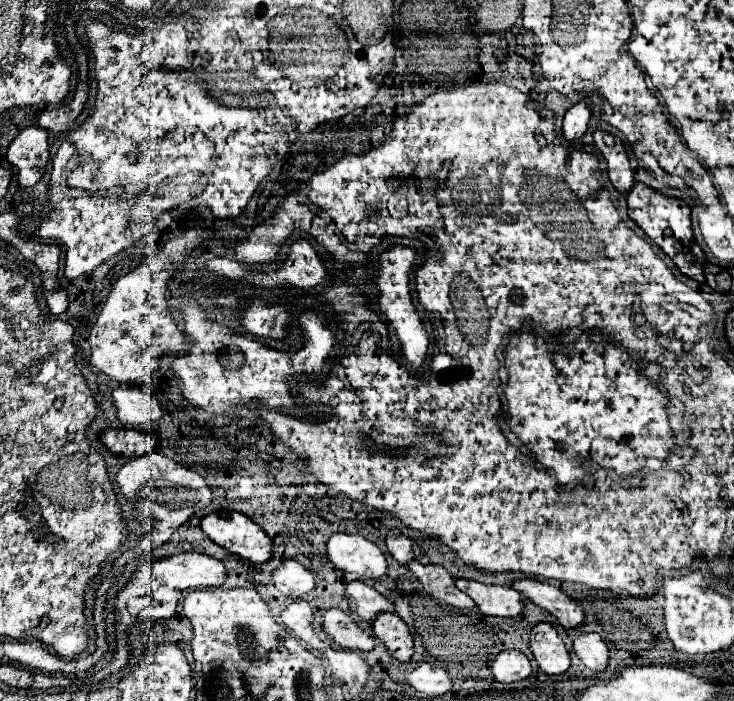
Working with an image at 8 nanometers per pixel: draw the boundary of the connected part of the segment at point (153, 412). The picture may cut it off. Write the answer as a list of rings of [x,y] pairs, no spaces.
[[[117,388],[113,390],[113,402],[117,406],[117,418],[133,428],[157,422],[163,416],[157,395],[145,389]]]

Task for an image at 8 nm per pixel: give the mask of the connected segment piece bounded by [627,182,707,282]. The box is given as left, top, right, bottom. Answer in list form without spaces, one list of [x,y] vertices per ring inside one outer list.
[[[637,182],[631,192],[627,194],[627,206],[629,206],[629,218],[673,260],[673,264],[679,268],[681,274],[687,278],[693,278],[697,282],[705,282],[705,264],[707,258],[699,246],[693,242],[693,230],[691,230],[691,210],[683,200],[667,198],[649,186]]]

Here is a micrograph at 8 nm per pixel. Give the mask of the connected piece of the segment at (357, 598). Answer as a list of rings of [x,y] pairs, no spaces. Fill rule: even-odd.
[[[359,580],[347,584],[347,598],[351,610],[365,620],[375,620],[381,612],[395,612],[393,602],[389,602],[375,588]]]

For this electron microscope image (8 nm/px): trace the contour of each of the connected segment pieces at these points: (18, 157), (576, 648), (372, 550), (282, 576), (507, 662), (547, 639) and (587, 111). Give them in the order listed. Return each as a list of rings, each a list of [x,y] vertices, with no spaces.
[[[29,126],[11,142],[7,160],[17,168],[21,186],[35,186],[49,162],[49,142],[43,128]]]
[[[581,634],[573,642],[573,652],[593,672],[605,672],[607,670],[609,650],[607,650],[607,644],[601,640],[599,634]]]
[[[333,534],[327,542],[327,556],[339,570],[355,572],[365,580],[387,572],[387,560],[381,548],[359,534]]]
[[[285,560],[283,566],[275,570],[273,584],[277,590],[297,600],[305,598],[315,588],[315,576],[307,568],[303,568],[297,560]]]
[[[505,650],[495,658],[491,672],[497,682],[517,682],[529,678],[533,674],[533,666],[523,652]]]
[[[543,622],[537,624],[531,632],[531,642],[529,642],[533,656],[537,660],[537,666],[549,674],[549,676],[557,676],[557,674],[565,674],[571,666],[571,658],[569,658],[569,650],[565,648],[563,640],[559,638],[557,630]]]
[[[585,102],[575,104],[571,110],[567,110],[563,120],[563,134],[567,140],[579,140],[589,130],[591,122],[591,108]]]

